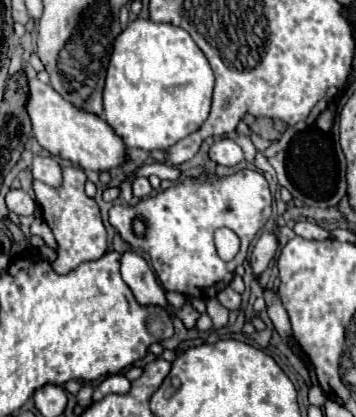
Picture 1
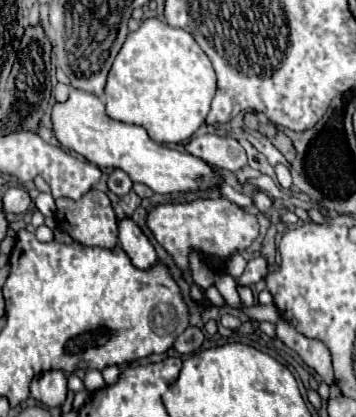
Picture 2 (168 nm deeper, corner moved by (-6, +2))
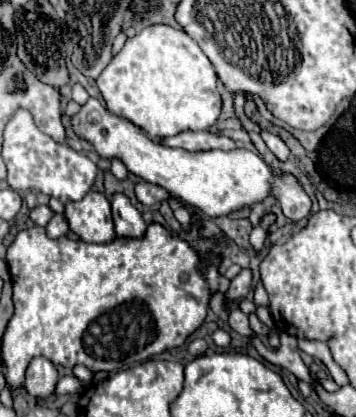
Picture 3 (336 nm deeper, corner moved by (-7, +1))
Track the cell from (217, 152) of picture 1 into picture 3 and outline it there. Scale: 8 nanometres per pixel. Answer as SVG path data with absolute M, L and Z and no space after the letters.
M184 131L184 133L178 133L174 137L164 137L160 139L160 145L166 145L166 147L180 147L180 149L186 149L186 151L210 151L210 149L234 149L234 141L224 137L224 135L212 135L210 131L200 131L200 133L194 133L194 131Z

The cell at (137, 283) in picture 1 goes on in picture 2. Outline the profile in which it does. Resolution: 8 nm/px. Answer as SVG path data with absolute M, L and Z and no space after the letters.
M131 218L119 222L119 240L121 240L121 248L127 252L135 268L151 270L157 264L155 248Z

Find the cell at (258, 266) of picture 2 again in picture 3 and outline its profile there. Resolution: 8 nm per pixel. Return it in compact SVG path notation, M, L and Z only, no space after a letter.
M242 269L232 281L230 281L230 287L228 291L224 293L224 301L226 301L226 307L230 303L238 303L240 299L244 299L250 291L250 285L252 285L252 271L250 269Z

